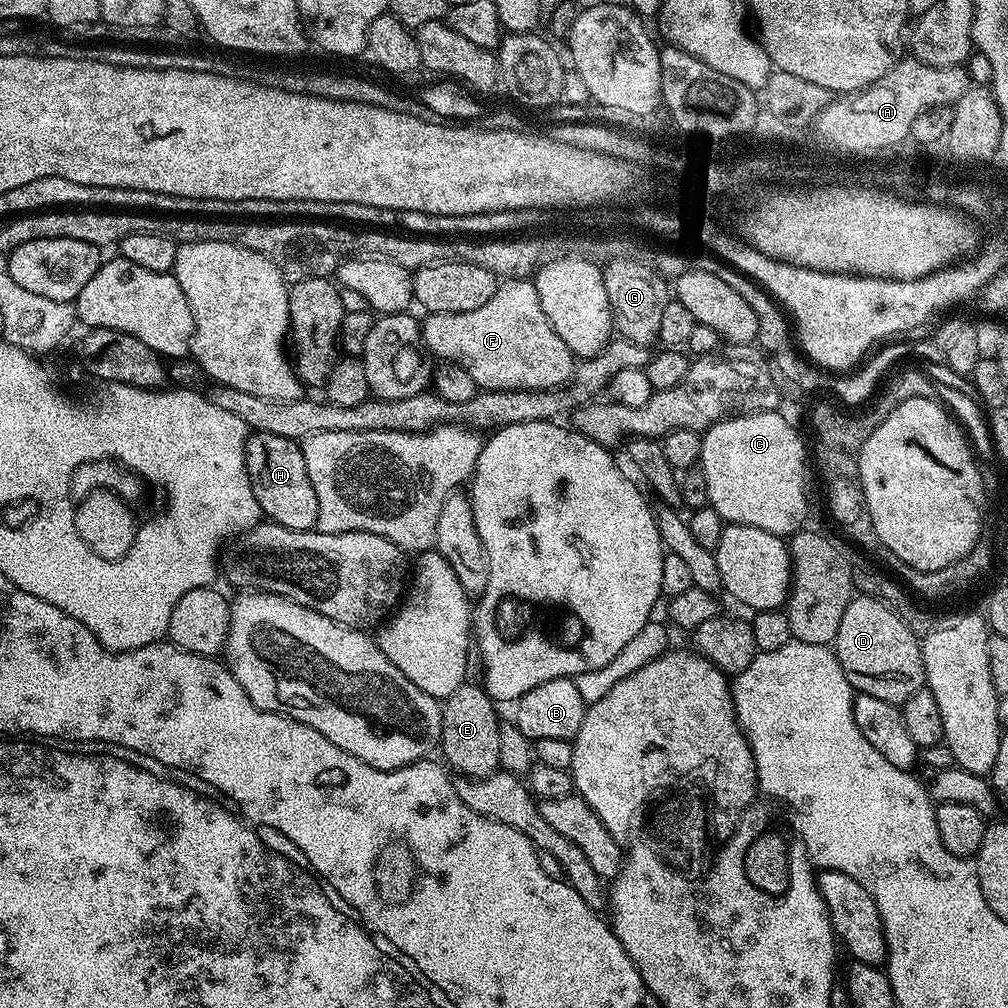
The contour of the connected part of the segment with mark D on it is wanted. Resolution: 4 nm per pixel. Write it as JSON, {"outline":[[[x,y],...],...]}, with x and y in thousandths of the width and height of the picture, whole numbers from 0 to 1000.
{"outline":[[[849,589],[846,590],[843,601],[839,601],[839,609],[835,609],[835,617],[831,621],[831,629],[827,636],[827,646],[839,673],[850,688],[858,687],[867,692],[875,692],[875,696],[892,700],[899,692],[903,692],[903,688],[918,682],[917,654],[913,648],[913,640],[914,636],[909,628],[876,595]]]}

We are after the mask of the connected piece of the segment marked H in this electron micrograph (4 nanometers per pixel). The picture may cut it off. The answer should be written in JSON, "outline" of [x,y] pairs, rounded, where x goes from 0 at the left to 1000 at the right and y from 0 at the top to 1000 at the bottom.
{"outline":[[[250,429],[242,443],[244,466],[252,494],[256,494],[259,509],[269,519],[279,520],[293,528],[308,528],[313,523],[315,494],[312,482],[308,482],[308,470],[304,470],[302,445],[288,435],[276,435],[276,431]]]}

